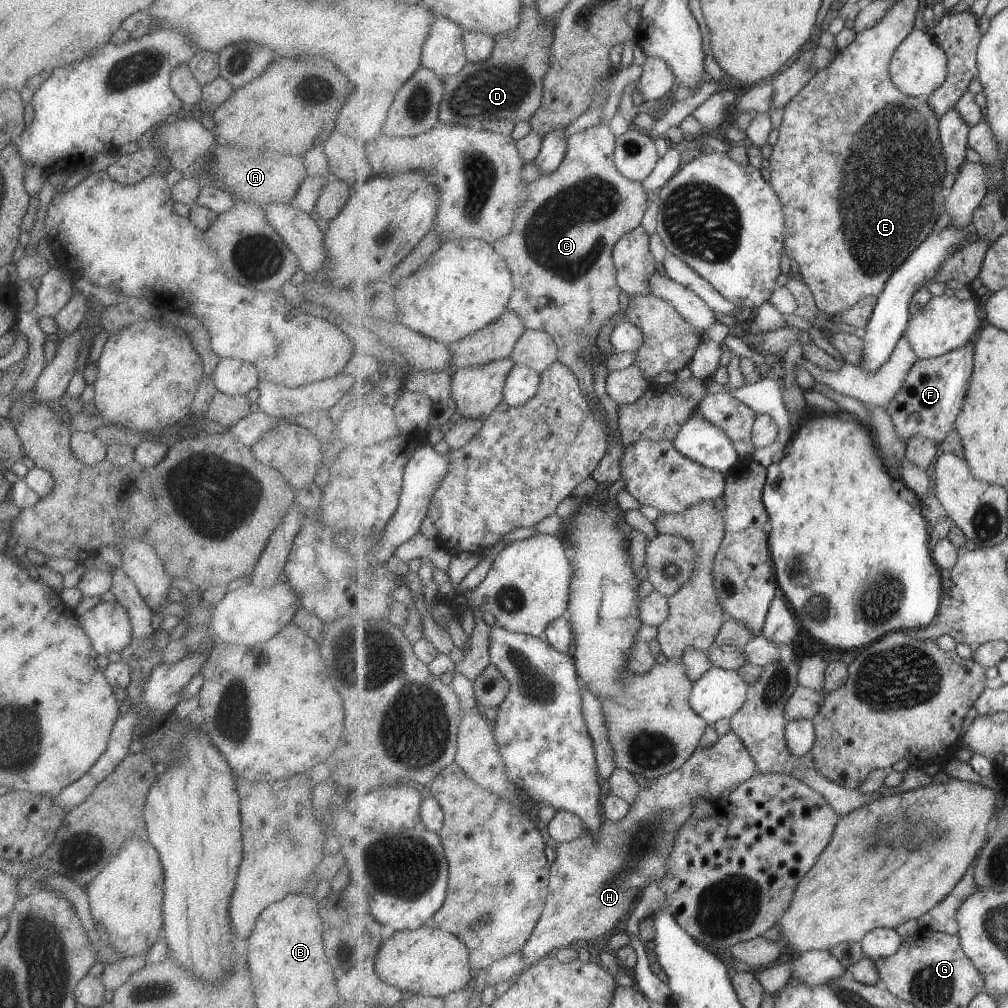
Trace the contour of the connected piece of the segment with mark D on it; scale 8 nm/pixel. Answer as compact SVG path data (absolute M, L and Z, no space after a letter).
M525 4L519 26L496 36L495 50L489 60L469 61L459 74L443 77L445 96L441 100L440 122L476 127L493 119L529 122L541 106L555 32L555 22L539 12L539 4Z

